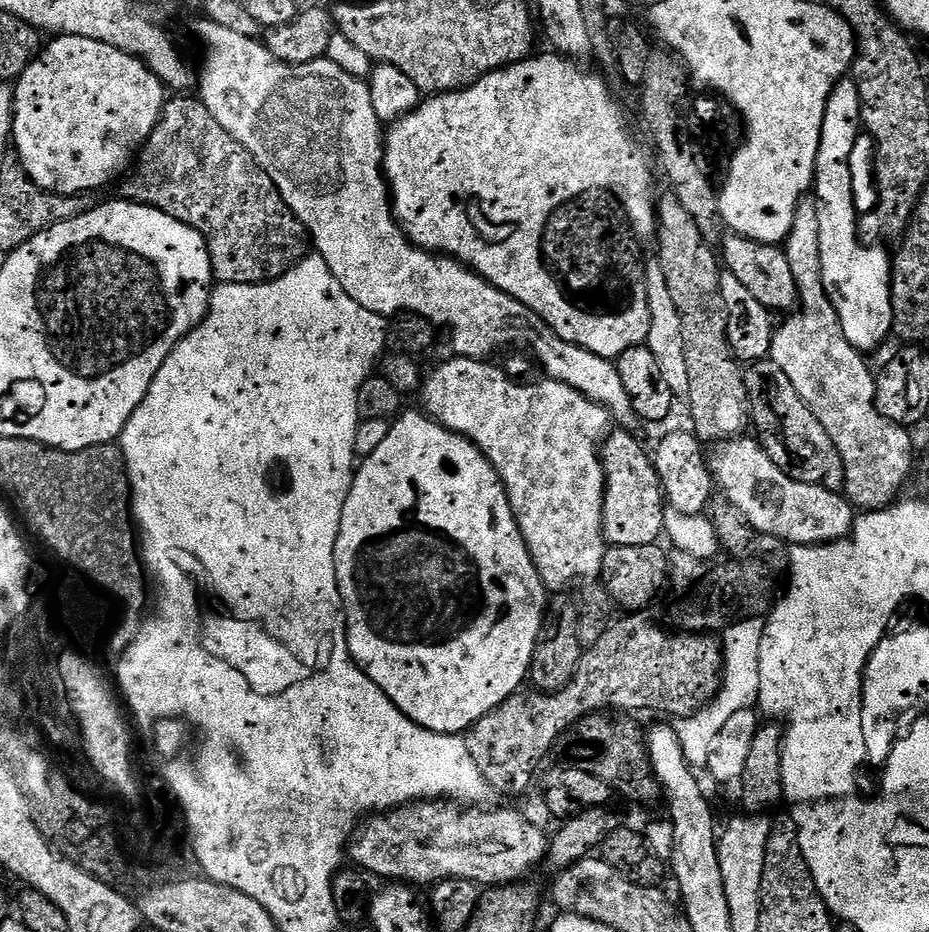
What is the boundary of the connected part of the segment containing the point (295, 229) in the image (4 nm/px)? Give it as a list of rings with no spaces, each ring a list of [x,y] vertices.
[[[176,94],[165,103],[160,115],[160,121],[156,124],[156,129],[153,130],[150,138],[138,153],[138,159],[134,164],[134,171],[131,173],[131,176],[133,175],[132,180],[125,179],[123,181],[123,183],[125,182],[124,192],[122,192],[123,199],[131,200],[133,204],[145,204],[147,208],[157,208],[159,212],[166,213],[170,218],[174,218],[178,222],[198,230],[202,234],[202,238],[208,242],[212,275],[219,283],[265,284],[268,280],[276,280],[279,276],[285,276],[291,268],[296,267],[305,256],[309,255],[310,237],[308,231],[302,226],[300,219],[292,213],[290,206],[286,206],[286,202],[279,190],[274,186],[270,174],[266,174],[266,170],[262,170],[262,166],[258,166],[258,162],[234,137],[226,134],[226,130],[222,130],[222,126],[218,126],[214,114],[210,114],[210,110],[203,100],[199,98],[191,100],[192,98],[188,94]]]

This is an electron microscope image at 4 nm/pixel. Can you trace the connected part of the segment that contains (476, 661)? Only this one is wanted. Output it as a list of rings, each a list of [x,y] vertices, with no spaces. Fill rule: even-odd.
[[[423,411],[406,412],[391,421],[378,450],[363,457],[352,477],[352,489],[342,510],[334,562],[348,621],[348,649],[354,663],[380,687],[390,702],[394,702],[394,706],[398,706],[398,710],[402,710],[402,714],[406,714],[406,718],[431,732],[464,734],[474,722],[478,722],[478,718],[490,714],[490,710],[525,687],[532,667],[534,646],[544,625],[546,589],[530,558],[530,550],[514,518],[504,484],[492,463],[480,453],[478,446],[471,444],[466,437],[443,428]]]

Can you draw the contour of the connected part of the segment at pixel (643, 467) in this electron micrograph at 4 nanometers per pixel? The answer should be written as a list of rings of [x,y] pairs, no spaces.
[[[612,430],[602,445],[604,462],[604,539],[612,546],[646,546],[657,543],[664,532],[666,501],[653,457],[628,430]]]

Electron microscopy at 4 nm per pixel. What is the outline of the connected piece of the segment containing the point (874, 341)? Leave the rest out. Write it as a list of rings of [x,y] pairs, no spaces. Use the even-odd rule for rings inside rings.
[[[845,78],[839,84],[834,86],[834,90],[828,99],[826,106],[826,114],[822,118],[822,134],[820,135],[820,145],[818,146],[818,158],[816,159],[816,179],[814,181],[814,196],[818,201],[816,209],[818,210],[818,246],[822,254],[822,286],[826,286],[826,294],[830,298],[830,302],[834,306],[834,310],[838,314],[838,322],[842,326],[842,334],[846,338],[846,342],[850,342],[850,346],[854,346],[861,354],[869,354],[887,336],[893,335],[892,330],[892,261],[891,255],[887,256],[880,248],[871,248],[868,244],[860,244],[860,240],[856,237],[856,196],[852,193],[852,168],[848,163],[852,160],[852,151],[856,148],[856,135],[861,135],[862,121],[860,118],[860,95],[856,89],[856,82],[851,78]]]

